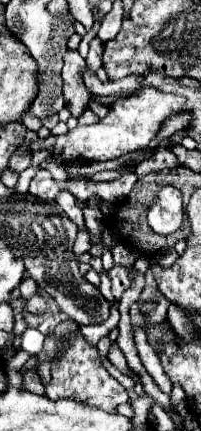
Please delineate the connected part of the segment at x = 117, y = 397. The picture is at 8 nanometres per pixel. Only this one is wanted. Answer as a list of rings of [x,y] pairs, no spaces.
[[[80,329],[65,341],[60,353],[52,359],[52,379],[46,385],[46,397],[50,399],[70,397],[90,407],[98,407],[106,413],[116,413],[116,407],[120,403],[128,403],[126,389],[104,369],[98,357],[98,349],[86,341]]]

